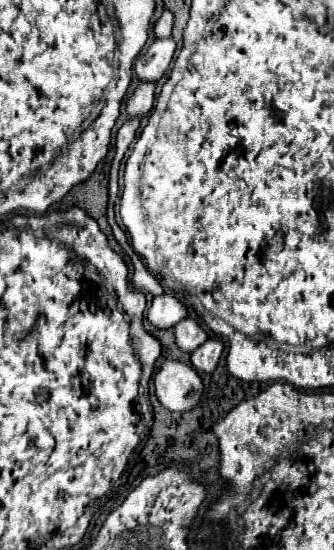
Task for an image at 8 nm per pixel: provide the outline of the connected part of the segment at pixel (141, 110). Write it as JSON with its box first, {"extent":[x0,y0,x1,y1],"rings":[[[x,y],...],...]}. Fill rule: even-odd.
{"extent":[127,83,155,119],"rings":[[[139,83],[139,87],[135,89],[135,93],[127,99],[127,115],[129,119],[135,117],[147,117],[153,109],[153,91],[155,85],[153,83]]]}

